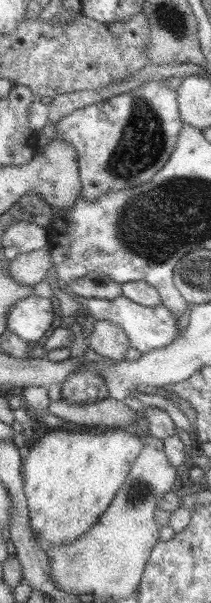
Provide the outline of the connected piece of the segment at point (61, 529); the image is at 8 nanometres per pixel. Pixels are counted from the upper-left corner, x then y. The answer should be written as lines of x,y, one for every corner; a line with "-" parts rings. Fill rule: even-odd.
62,427
47,430
33,444
23,445
23,492
29,526
35,537
51,546
64,546
75,538
80,538
99,519
119,490
141,450
141,444
141,440
131,429
106,429
104,433
93,434
89,431
69,432
66,427

